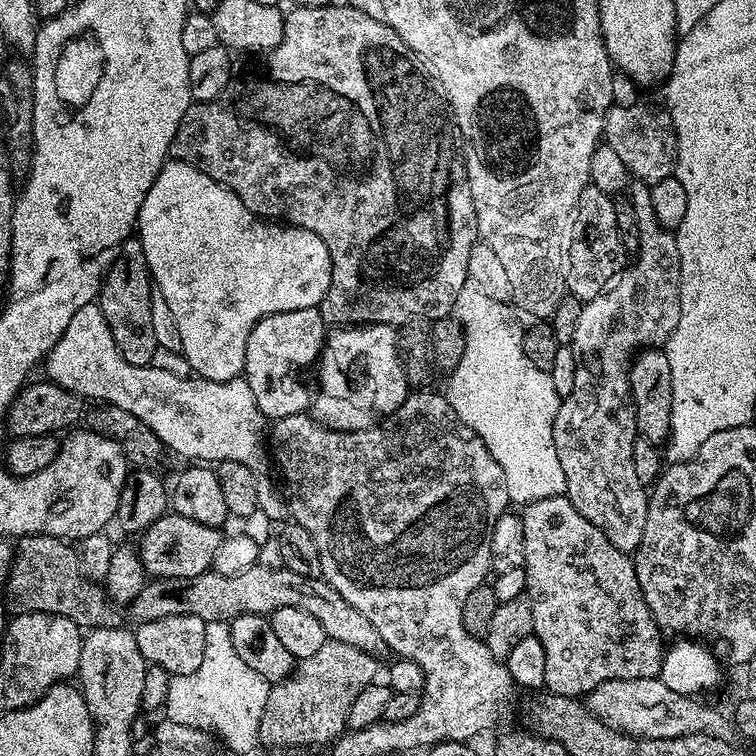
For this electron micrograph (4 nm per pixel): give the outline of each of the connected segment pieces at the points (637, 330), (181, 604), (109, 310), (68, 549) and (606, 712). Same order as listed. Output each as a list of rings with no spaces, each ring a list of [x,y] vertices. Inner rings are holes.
[[[633,179],[627,189],[626,196],[634,206],[634,218],[638,218],[640,250],[635,253],[633,260],[636,261],[633,264],[631,261],[624,271],[620,273],[620,279],[607,292],[603,292],[598,298],[587,301],[584,304],[582,314],[578,314],[578,326],[574,326],[574,338],[570,345],[572,351],[576,354],[574,390],[570,390],[570,394],[560,401],[560,409],[554,418],[554,446],[558,450],[558,462],[562,462],[562,474],[566,474],[564,490],[569,502],[575,506],[578,514],[582,514],[582,518],[594,522],[594,526],[598,526],[598,530],[602,530],[602,534],[606,534],[606,538],[610,538],[610,542],[614,542],[614,546],[618,546],[618,550],[632,554],[635,553],[636,548],[642,542],[642,530],[646,530],[646,510],[648,509],[649,493],[646,491],[646,486],[642,482],[638,482],[638,473],[634,471],[634,446],[638,439],[638,433],[636,431],[636,407],[632,405],[632,391],[628,381],[628,370],[634,357],[643,352],[644,349],[664,348],[678,326],[678,318],[680,317],[680,259],[678,258],[678,242],[676,241],[675,231],[671,228],[664,228],[662,222],[658,222],[658,216],[654,214],[651,187],[641,182],[641,180]]]
[[[257,566],[246,570],[242,574],[234,574],[233,576],[223,576],[209,570],[189,580],[153,579],[145,584],[142,594],[138,594],[138,598],[132,600],[130,611],[132,611],[132,616],[136,619],[136,622],[140,624],[145,624],[158,618],[181,616],[182,614],[197,616],[205,620],[205,622],[210,620],[231,622],[235,616],[241,616],[242,614],[258,614],[262,616],[271,614],[275,608],[281,608],[282,606],[298,606],[298,610],[306,610],[306,614],[314,614],[314,618],[318,618],[318,622],[322,622],[322,630],[326,630],[330,640],[346,642],[346,646],[358,646],[358,650],[366,650],[366,654],[377,658],[389,655],[386,642],[382,640],[382,634],[378,634],[378,630],[374,630],[374,626],[370,626],[370,622],[362,614],[358,614],[358,610],[354,610],[354,606],[350,606],[350,602],[346,602],[346,598],[342,598],[342,594],[338,594],[338,590],[334,590],[334,586],[330,586],[327,580],[315,576],[294,574],[285,567],[270,569]]]
[[[129,238],[120,248],[120,253],[116,255],[108,273],[104,275],[104,282],[100,285],[98,303],[110,326],[110,332],[114,334],[114,342],[118,346],[122,358],[126,358],[126,362],[130,362],[134,366],[143,368],[149,367],[155,361],[152,359],[155,358],[156,352],[158,353],[158,345],[154,338],[154,321],[150,315],[150,298],[153,291],[152,275],[148,269],[146,254],[142,250],[142,242],[138,238]]]
[[[21,536],[14,548],[8,581],[2,589],[4,604],[12,616],[54,614],[70,618],[81,630],[121,627],[121,605],[108,597],[97,581],[88,577],[77,549],[53,536]]]
[[[659,677],[654,679],[611,679],[588,693],[584,703],[604,724],[631,736],[646,738],[678,738],[686,734],[706,734],[714,738],[732,740],[731,719],[712,706],[692,696],[678,694]]]

